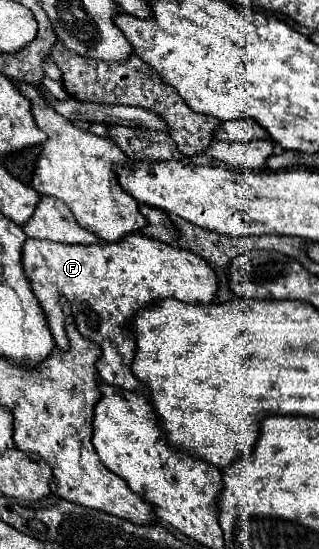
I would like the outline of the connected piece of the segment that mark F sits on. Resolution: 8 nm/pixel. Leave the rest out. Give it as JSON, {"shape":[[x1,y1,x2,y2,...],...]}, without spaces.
{"shape":[[130,233,118,243,102,241,96,245,62,245,28,239,22,259,24,271,46,313,56,345,62,347,62,351,70,347,60,305,60,297,64,295,72,307,78,331,104,351,104,359,98,359,96,363,98,377,128,391,146,391,146,385,136,379,130,369,136,349,130,321,136,313,148,303,164,297,174,297,192,305,208,305,218,291,218,277,202,257,140,233]]}

